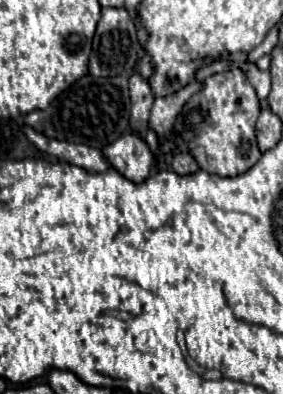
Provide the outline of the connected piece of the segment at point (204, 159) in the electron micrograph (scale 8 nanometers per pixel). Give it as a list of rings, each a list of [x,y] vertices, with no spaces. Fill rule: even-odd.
[[[234,67],[222,73],[214,73],[202,83],[202,89],[186,101],[184,109],[176,117],[174,131],[186,143],[190,155],[196,159],[202,171],[222,177],[234,177],[248,171],[262,155],[254,131],[258,113],[260,103],[254,87],[246,79],[244,71],[240,67]],[[190,111],[202,111],[204,119],[198,125],[186,125],[186,117],[190,115]]]

